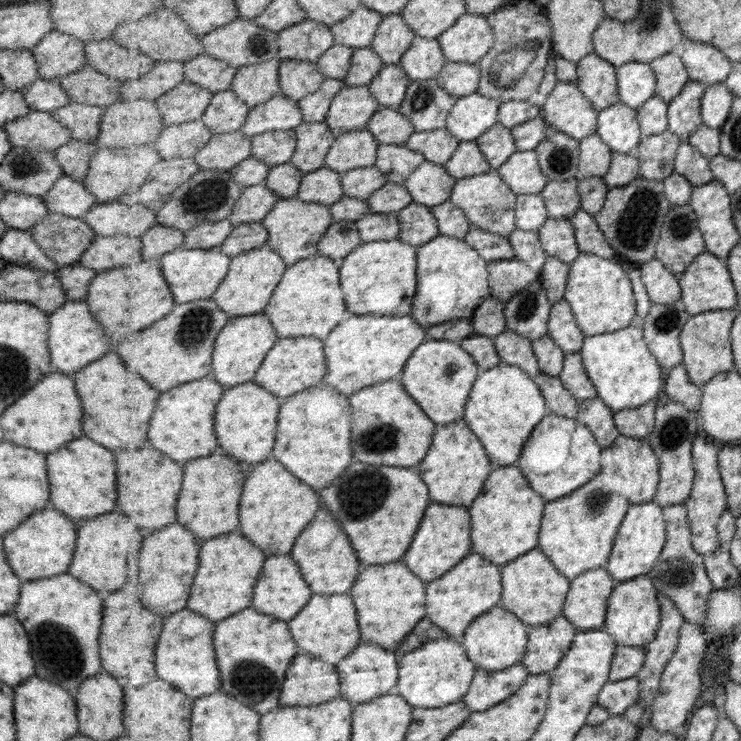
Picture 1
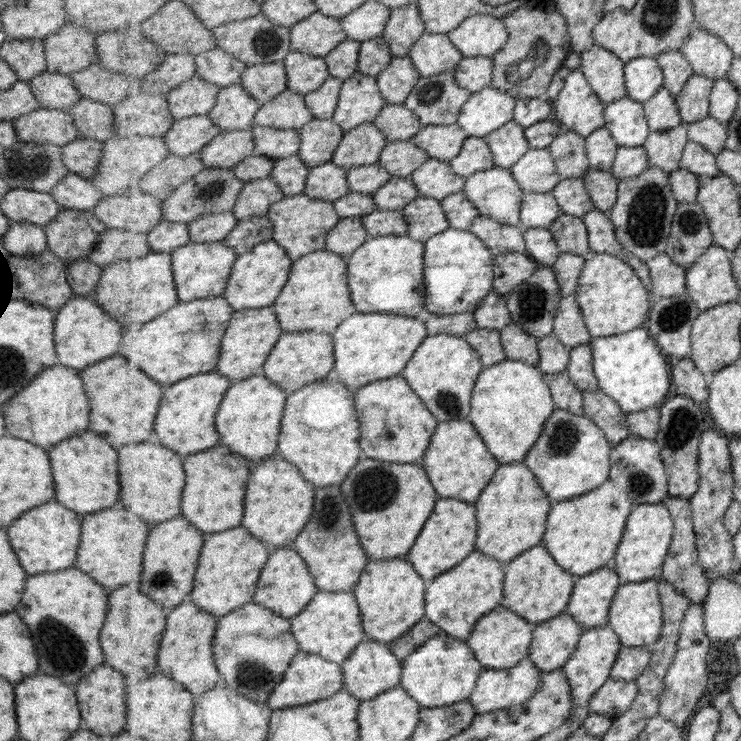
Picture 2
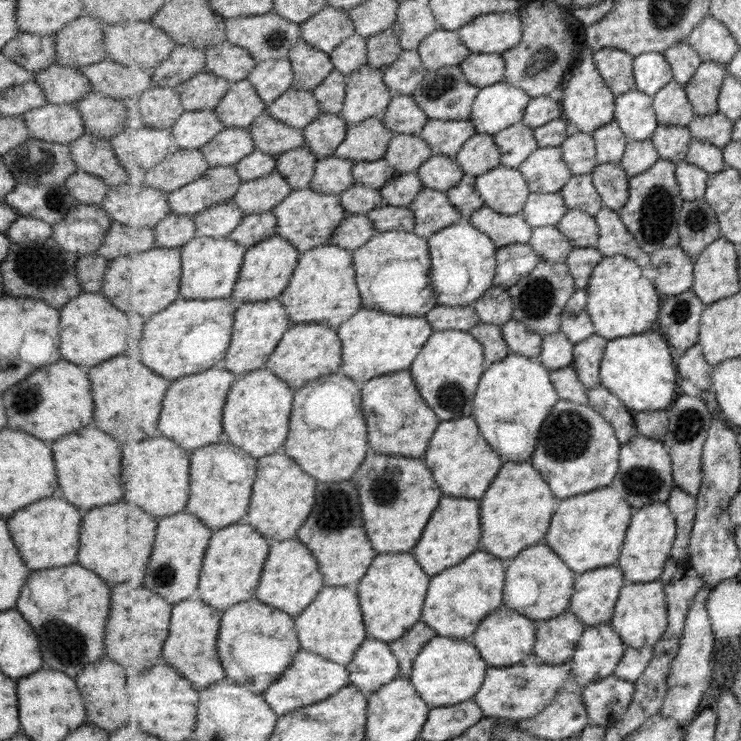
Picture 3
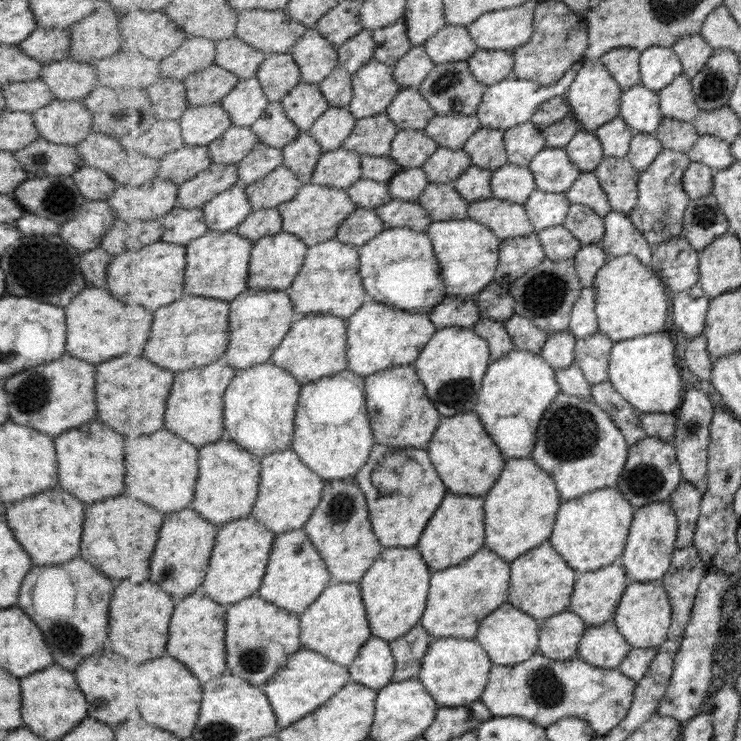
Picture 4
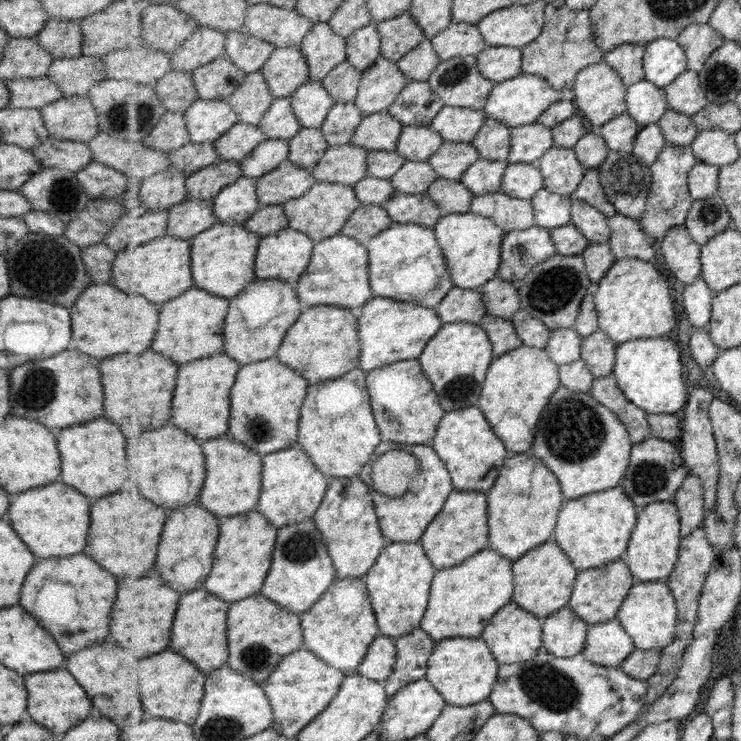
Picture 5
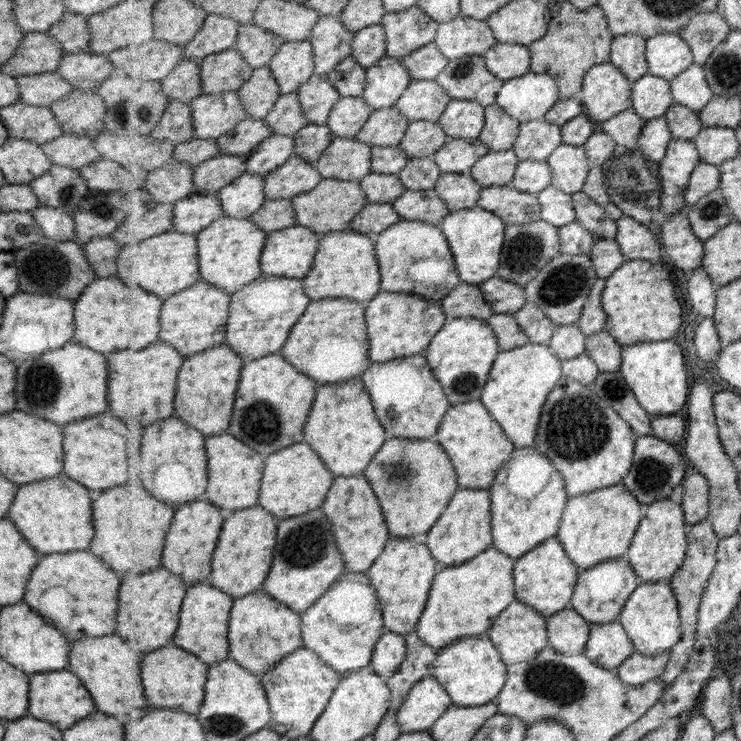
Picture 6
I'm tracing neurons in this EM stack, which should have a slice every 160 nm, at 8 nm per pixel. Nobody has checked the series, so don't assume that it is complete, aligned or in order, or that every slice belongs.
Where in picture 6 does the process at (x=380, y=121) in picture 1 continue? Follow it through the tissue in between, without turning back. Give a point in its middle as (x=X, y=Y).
(x=424, y=101)

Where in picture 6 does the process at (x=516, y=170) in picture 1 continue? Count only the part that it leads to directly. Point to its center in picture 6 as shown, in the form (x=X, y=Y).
(x=571, y=167)

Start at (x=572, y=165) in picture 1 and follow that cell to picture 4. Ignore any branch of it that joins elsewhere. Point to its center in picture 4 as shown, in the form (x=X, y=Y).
(x=585, y=150)

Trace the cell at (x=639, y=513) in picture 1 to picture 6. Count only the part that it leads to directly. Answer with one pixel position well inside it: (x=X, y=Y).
(x=660, y=549)

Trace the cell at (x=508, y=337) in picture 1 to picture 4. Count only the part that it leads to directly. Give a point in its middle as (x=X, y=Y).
(x=526, y=336)

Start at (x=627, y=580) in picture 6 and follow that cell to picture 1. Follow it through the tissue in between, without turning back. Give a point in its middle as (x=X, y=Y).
(x=587, y=605)

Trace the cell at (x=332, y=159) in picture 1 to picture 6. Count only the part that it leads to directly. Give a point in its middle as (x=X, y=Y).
(x=387, y=127)

